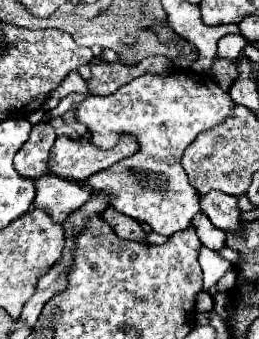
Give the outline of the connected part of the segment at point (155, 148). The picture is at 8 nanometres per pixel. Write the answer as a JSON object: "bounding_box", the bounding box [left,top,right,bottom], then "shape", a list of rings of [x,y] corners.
{"bounding_box":[76,71,230,237],"shape":[[[174,71],[166,77],[146,73],[108,97],[86,97],[78,105],[76,117],[88,127],[96,145],[110,149],[116,145],[120,133],[130,133],[138,139],[140,149],[132,163],[114,163],[88,177],[88,181],[78,181],[78,185],[90,187],[96,193],[108,193],[110,205],[116,211],[140,223],[148,223],[152,231],[160,235],[170,237],[172,233],[186,229],[200,211],[200,193],[188,181],[182,167],[182,153],[198,133],[222,123],[228,117],[230,107],[230,95],[224,93],[208,73],[192,71]]]}

